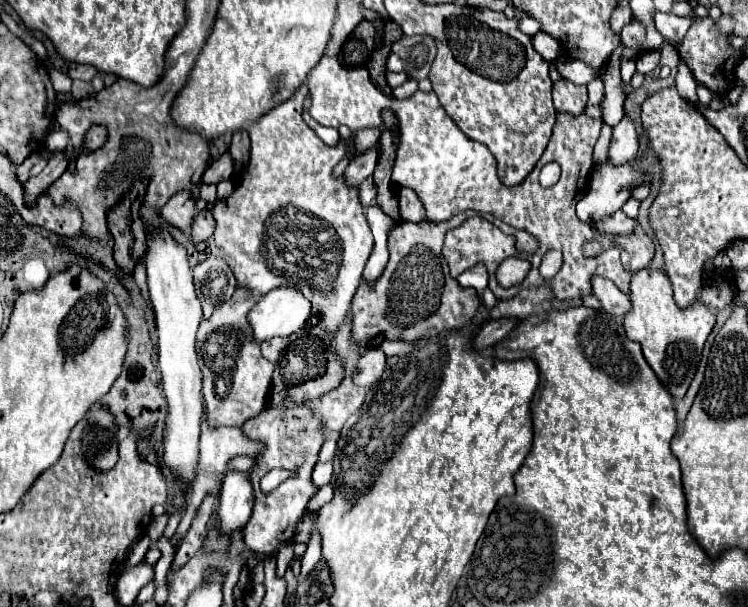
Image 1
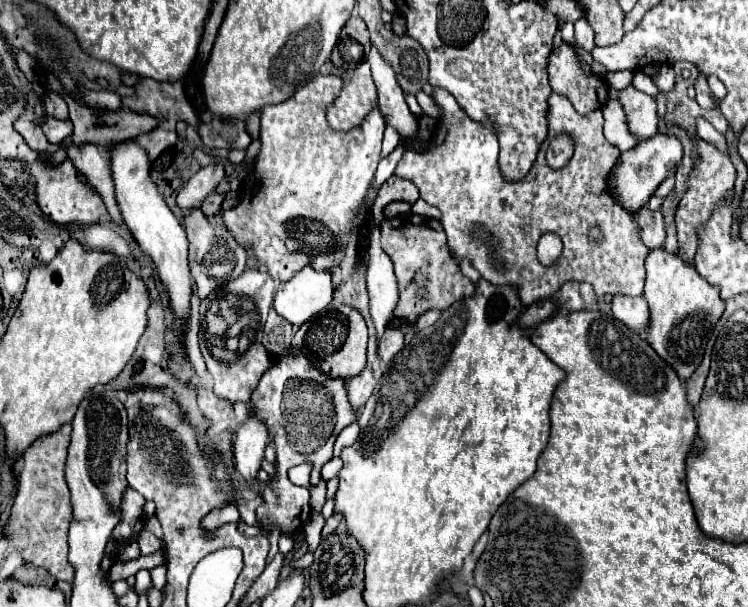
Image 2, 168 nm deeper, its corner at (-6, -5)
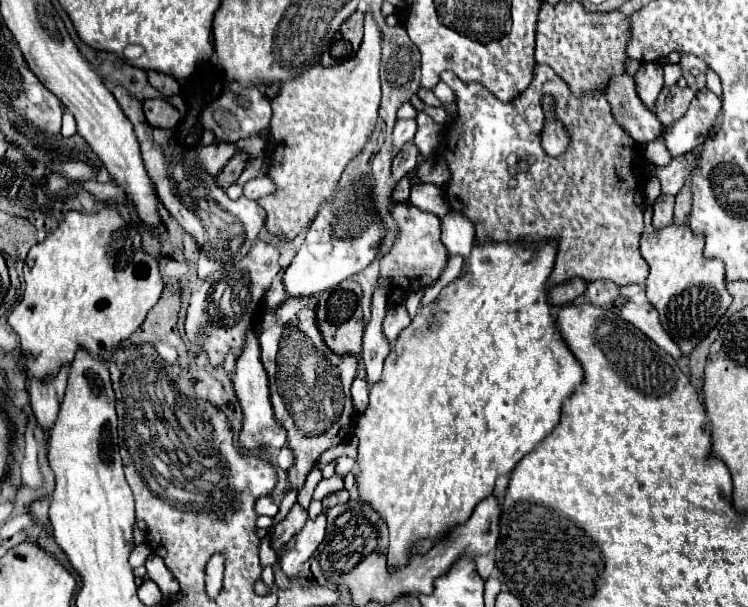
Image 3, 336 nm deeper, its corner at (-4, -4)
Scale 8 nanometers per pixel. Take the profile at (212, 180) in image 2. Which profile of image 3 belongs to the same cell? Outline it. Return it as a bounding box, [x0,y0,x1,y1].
[198,142,236,178]

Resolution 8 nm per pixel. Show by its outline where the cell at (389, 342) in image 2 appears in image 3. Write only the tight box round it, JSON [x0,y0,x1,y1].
[382,304,410,344]

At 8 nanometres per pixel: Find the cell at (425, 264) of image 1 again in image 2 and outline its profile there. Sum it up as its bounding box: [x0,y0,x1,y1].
[380,213,474,321]

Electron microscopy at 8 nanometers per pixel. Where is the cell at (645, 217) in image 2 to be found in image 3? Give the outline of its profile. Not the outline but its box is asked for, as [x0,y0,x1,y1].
[652,196,674,230]

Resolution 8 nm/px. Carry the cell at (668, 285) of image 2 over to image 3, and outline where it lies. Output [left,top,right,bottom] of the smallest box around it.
[640,204,732,356]

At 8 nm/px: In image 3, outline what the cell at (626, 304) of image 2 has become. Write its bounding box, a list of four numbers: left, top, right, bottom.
[620,300,680,358]

